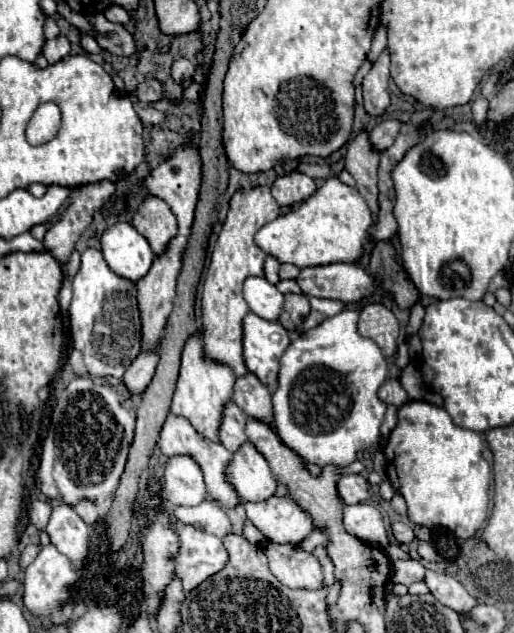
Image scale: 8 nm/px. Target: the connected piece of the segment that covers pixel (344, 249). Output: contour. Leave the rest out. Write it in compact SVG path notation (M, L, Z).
M329 177L313 193L313 197L305 199L289 213L265 223L255 233L255 243L279 263L291 263L299 269L339 261L357 263L363 253L363 243L371 223L371 211L359 191L341 183L337 177Z

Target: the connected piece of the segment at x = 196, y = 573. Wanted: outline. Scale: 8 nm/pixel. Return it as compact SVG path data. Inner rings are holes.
M183 525L177 531L179 551L175 571L183 581L183 591L195 589L201 581L221 571L229 559L223 541L197 527Z

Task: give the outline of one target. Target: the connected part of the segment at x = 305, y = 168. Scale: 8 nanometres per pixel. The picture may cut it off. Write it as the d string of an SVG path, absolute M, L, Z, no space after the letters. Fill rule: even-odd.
M299 162L297 170L313 179L326 178L330 175L330 166L328 164L306 164Z

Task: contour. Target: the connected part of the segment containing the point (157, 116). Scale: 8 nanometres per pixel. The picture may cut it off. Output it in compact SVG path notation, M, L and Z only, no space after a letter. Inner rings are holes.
M135 101L135 111L137 111L137 115L139 115L139 119L143 121L143 123L161 123L163 121L163 115L161 115L161 111L157 111L157 109L153 109L153 107L143 107L139 101Z

